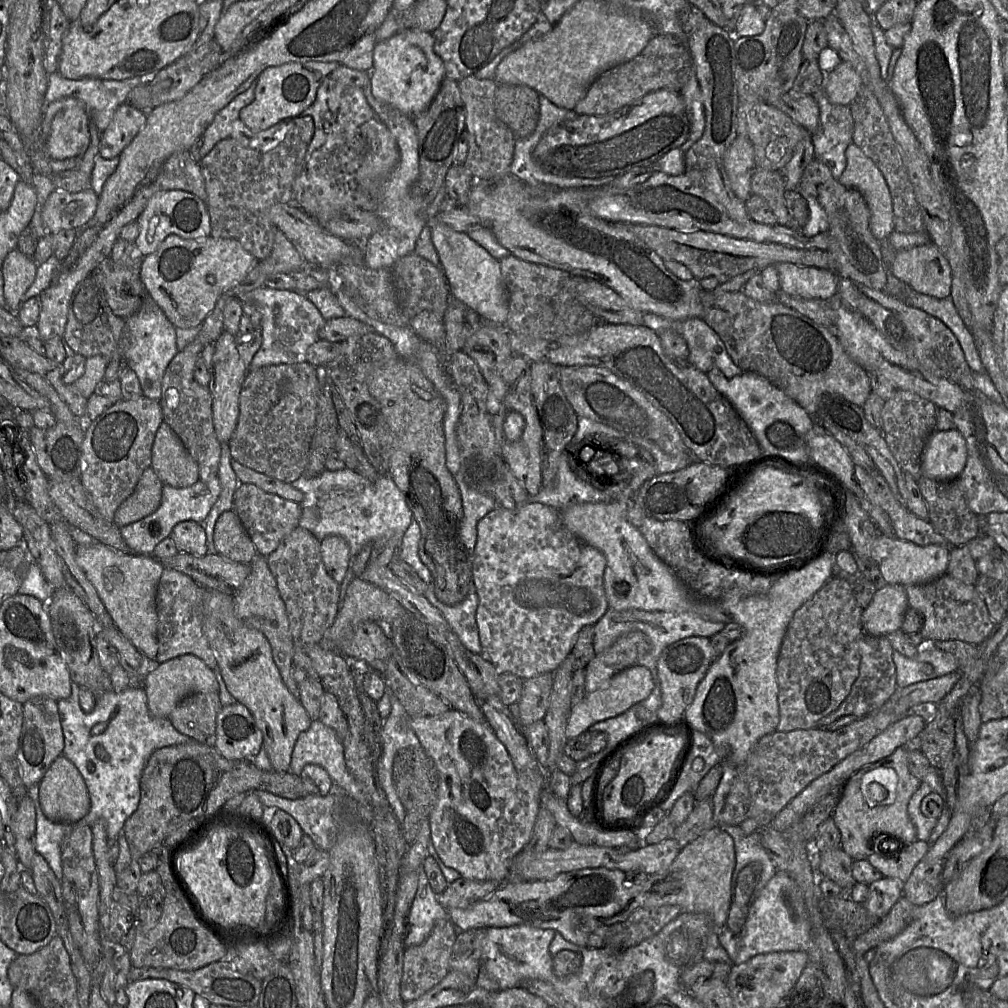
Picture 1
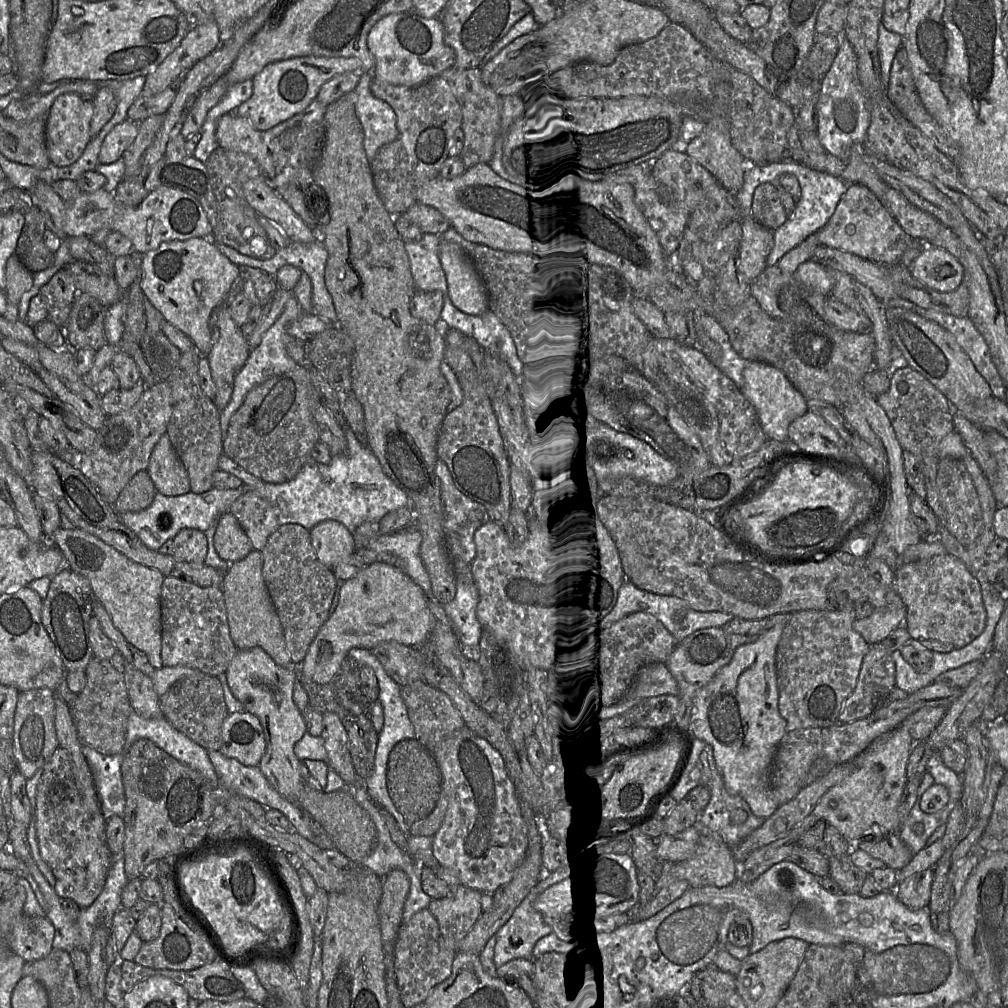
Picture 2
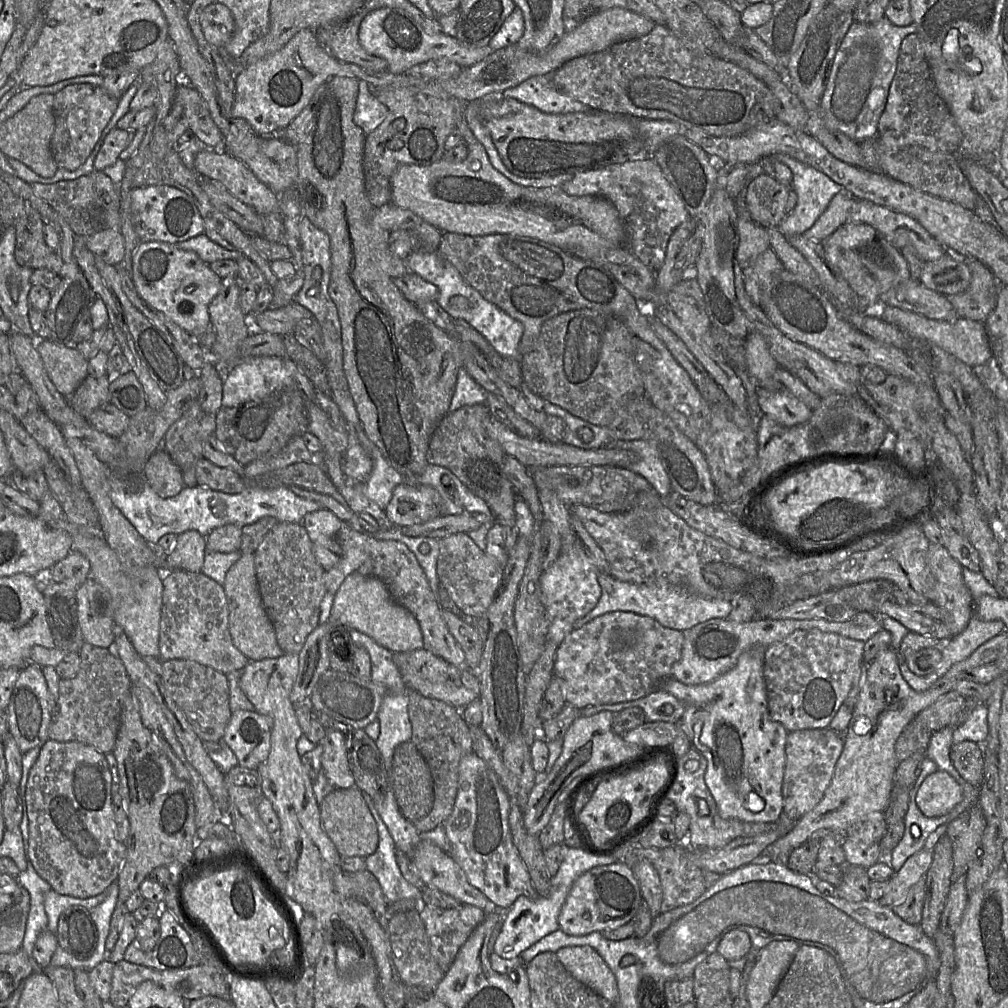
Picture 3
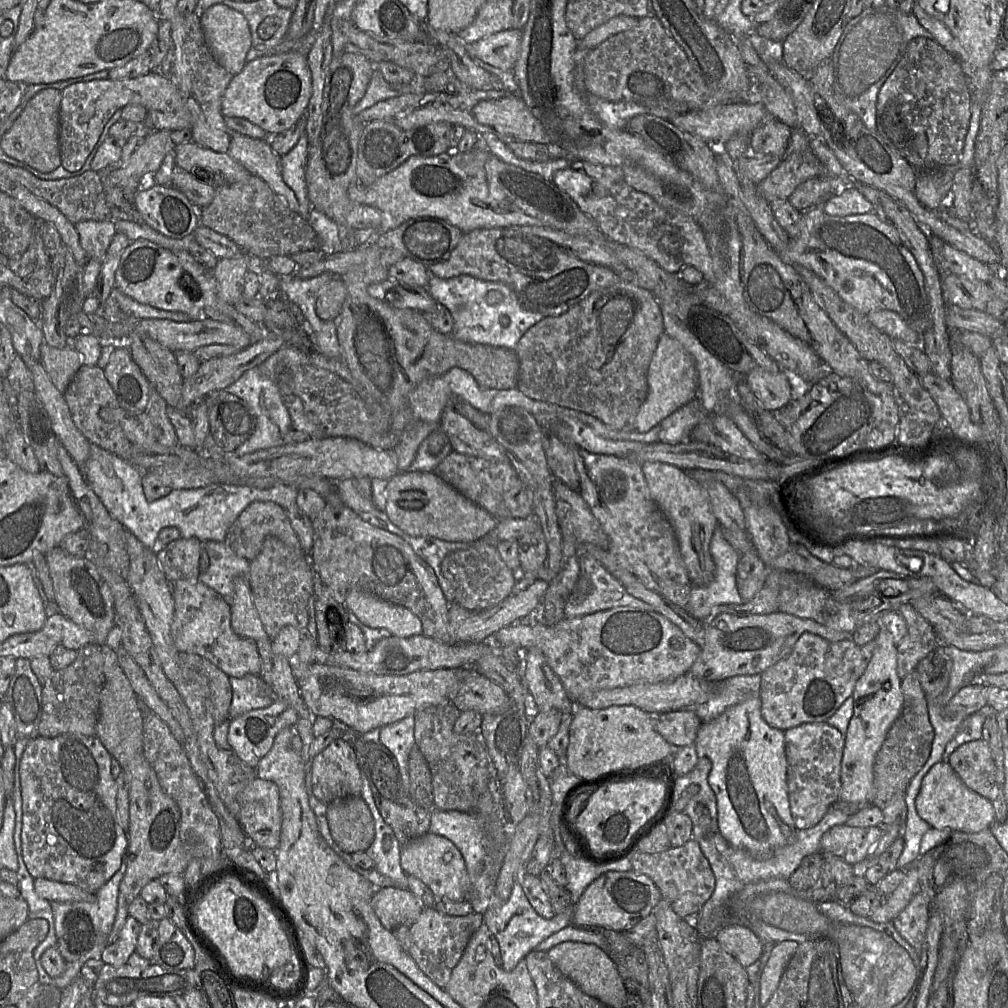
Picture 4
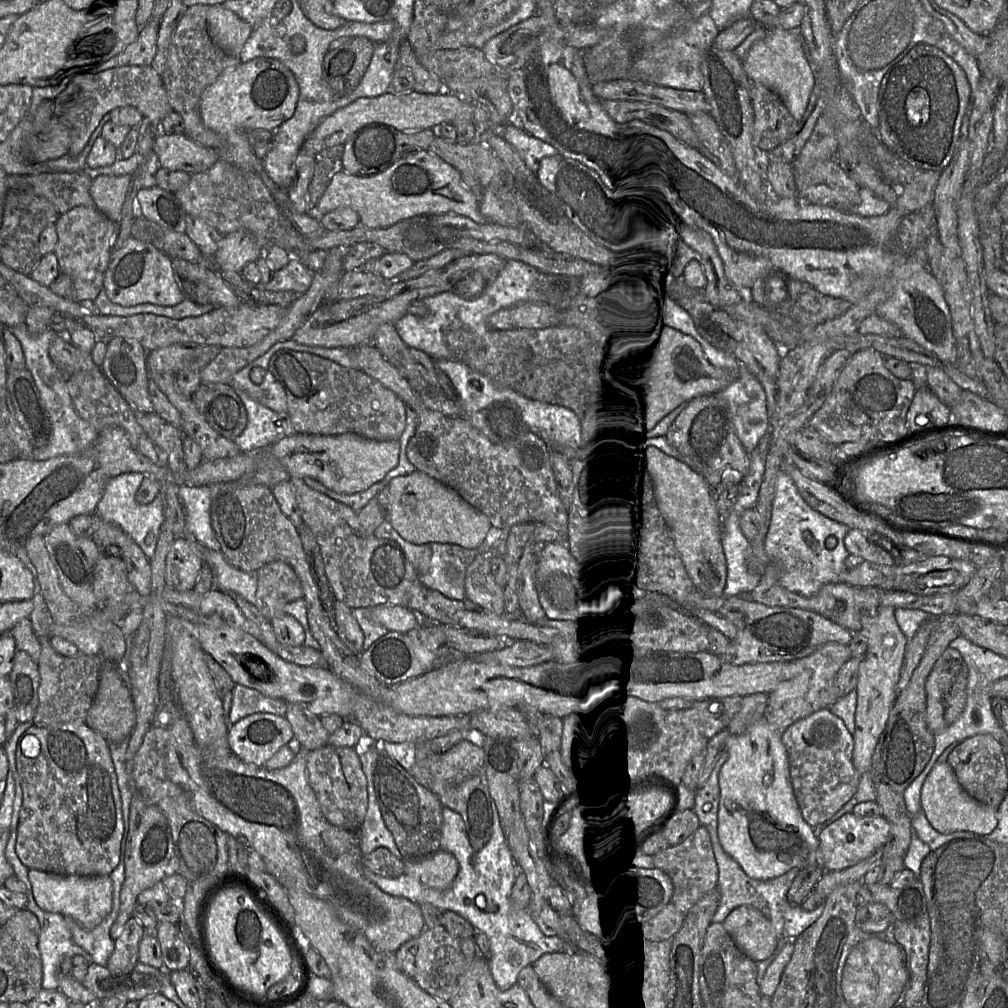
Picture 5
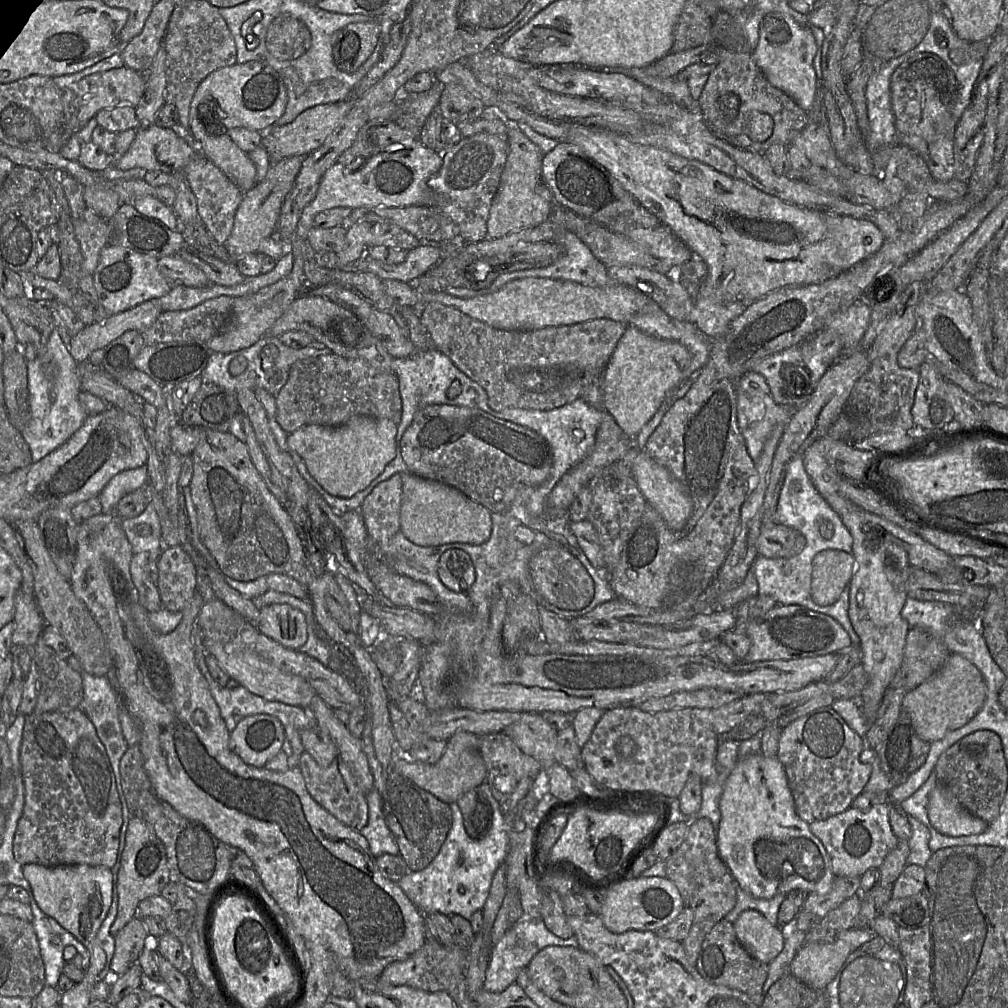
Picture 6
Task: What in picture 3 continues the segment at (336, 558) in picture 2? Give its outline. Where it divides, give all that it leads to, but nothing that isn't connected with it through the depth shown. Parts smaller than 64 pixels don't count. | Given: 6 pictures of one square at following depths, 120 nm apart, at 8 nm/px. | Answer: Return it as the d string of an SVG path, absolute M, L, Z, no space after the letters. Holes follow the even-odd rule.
M321 508L307 513L301 525L313 544L321 545L335 554L341 554L341 548L336 540L337 533L343 522L330 510Z

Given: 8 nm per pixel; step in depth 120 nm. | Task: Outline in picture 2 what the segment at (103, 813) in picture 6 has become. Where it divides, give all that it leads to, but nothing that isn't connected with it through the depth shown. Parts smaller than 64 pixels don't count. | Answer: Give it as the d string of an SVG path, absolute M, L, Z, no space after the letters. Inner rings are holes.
M60 746L43 767L34 817L40 855L53 872L55 892L87 908L102 892L114 855L106 844L107 819L101 806L98 812L85 807L74 781L70 755Z

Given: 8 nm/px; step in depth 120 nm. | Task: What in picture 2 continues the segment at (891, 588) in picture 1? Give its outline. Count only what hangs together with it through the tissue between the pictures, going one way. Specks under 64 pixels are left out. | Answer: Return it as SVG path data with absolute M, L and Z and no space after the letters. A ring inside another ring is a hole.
M906 607L877 608L864 619L856 619L853 629L859 633L867 644L873 645L884 640L888 635L899 628L906 619Z

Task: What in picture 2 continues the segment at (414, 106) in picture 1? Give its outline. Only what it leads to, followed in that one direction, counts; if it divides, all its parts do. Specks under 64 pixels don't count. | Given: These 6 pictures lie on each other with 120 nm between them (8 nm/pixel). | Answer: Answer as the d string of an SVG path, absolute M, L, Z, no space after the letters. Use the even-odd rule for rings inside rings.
M414 12L392 13L381 18L367 36L367 47L375 58L372 77L396 85L420 85L455 64L455 53L444 41L440 20L423 18Z

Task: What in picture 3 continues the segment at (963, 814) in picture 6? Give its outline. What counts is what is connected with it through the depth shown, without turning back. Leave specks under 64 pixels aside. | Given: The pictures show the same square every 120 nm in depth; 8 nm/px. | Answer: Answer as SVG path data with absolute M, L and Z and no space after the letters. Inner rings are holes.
M938 769L923 781L916 802L925 816L937 817L949 813L962 799L961 785L948 772Z

